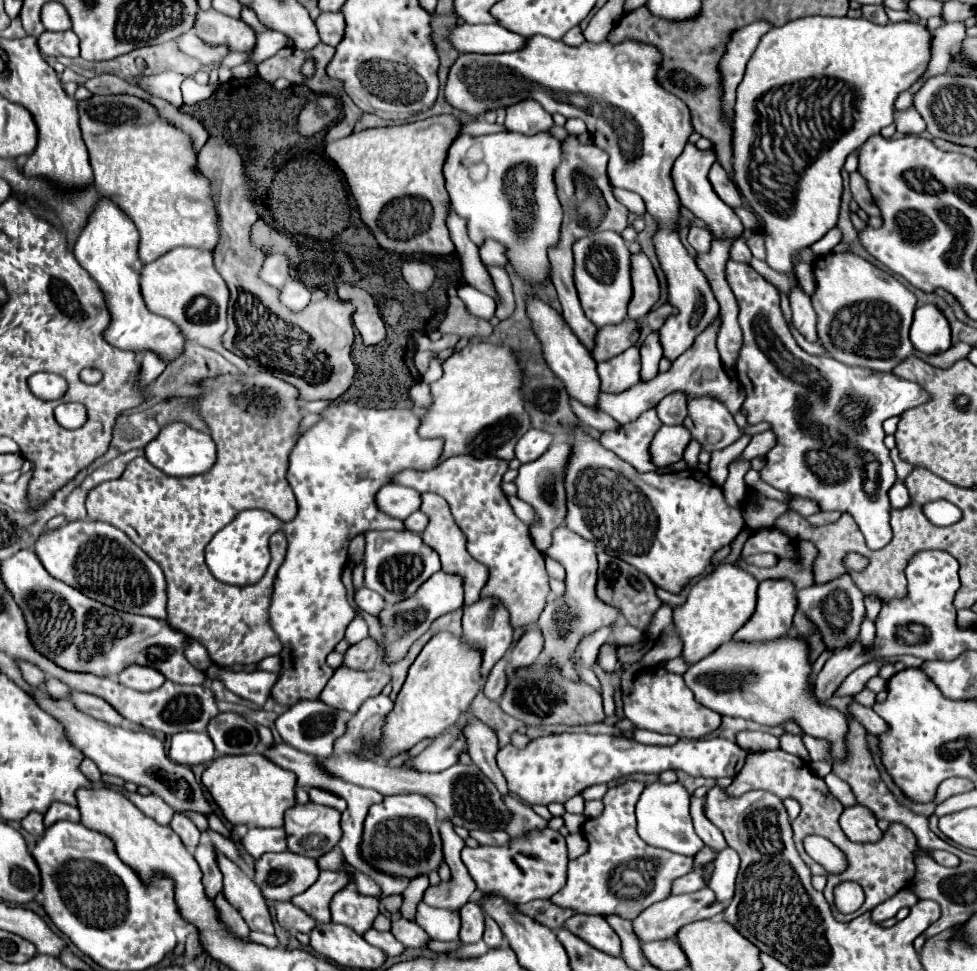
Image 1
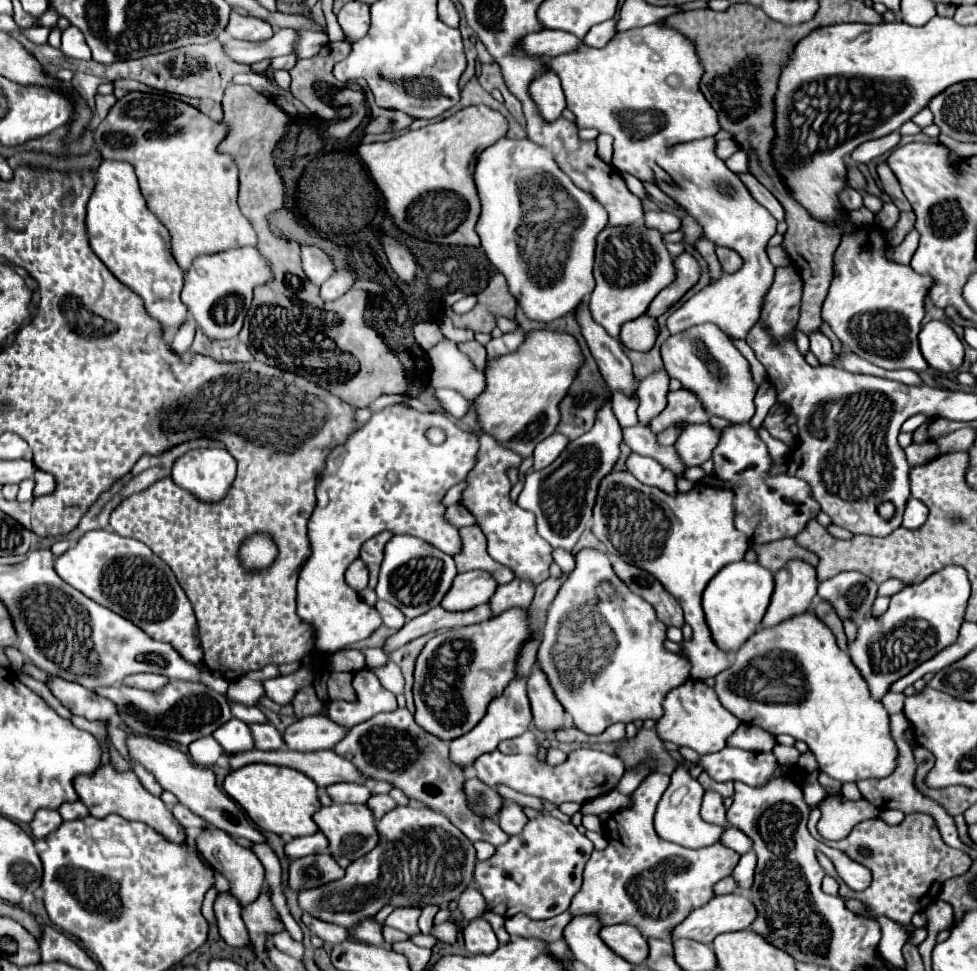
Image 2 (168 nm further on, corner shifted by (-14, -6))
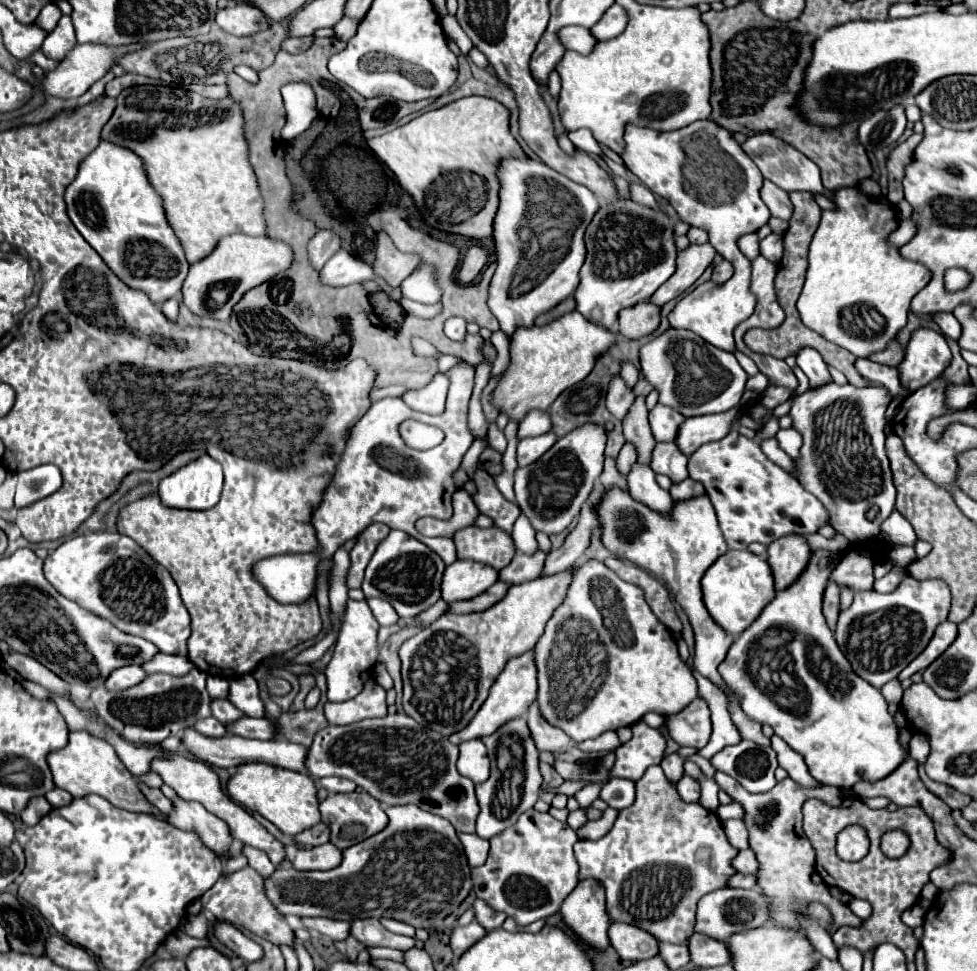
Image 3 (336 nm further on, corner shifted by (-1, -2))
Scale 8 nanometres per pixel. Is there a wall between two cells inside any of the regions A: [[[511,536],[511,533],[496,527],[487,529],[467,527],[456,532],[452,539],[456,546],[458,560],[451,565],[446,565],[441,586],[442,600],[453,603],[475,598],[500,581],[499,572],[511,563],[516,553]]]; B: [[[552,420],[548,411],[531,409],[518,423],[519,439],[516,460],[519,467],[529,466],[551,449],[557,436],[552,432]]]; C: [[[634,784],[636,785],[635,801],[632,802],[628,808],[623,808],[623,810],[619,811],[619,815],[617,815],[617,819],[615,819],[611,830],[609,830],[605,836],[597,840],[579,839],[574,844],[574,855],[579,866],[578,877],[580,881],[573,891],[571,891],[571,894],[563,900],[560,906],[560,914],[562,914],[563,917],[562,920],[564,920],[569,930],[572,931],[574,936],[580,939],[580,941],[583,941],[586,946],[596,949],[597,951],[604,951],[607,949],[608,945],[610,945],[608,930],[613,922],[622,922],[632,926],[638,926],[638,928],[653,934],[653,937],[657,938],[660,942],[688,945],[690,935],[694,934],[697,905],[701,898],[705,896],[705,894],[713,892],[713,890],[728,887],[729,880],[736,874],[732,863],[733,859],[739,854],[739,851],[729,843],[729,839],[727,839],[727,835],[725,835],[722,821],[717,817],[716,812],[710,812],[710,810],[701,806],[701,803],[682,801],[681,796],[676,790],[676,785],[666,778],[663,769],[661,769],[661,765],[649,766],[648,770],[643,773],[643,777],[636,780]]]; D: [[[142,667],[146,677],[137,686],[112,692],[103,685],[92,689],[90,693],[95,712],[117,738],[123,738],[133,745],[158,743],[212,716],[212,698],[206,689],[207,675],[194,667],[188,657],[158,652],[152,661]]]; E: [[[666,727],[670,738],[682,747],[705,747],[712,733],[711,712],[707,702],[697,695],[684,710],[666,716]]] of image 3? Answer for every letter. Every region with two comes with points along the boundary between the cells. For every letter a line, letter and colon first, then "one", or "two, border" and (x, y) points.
A: two, border (458, 559), (466, 558), (481, 561), (500, 570)
B: two, border (551, 431), (523, 437), (519, 440)
C: two, border (580, 881), (588, 877), (595, 878), (601, 884), (605, 891), (605, 911), (611, 923)
D: two, border (193, 666), (183, 675), (172, 675), (163, 672), (146, 675)
E: one

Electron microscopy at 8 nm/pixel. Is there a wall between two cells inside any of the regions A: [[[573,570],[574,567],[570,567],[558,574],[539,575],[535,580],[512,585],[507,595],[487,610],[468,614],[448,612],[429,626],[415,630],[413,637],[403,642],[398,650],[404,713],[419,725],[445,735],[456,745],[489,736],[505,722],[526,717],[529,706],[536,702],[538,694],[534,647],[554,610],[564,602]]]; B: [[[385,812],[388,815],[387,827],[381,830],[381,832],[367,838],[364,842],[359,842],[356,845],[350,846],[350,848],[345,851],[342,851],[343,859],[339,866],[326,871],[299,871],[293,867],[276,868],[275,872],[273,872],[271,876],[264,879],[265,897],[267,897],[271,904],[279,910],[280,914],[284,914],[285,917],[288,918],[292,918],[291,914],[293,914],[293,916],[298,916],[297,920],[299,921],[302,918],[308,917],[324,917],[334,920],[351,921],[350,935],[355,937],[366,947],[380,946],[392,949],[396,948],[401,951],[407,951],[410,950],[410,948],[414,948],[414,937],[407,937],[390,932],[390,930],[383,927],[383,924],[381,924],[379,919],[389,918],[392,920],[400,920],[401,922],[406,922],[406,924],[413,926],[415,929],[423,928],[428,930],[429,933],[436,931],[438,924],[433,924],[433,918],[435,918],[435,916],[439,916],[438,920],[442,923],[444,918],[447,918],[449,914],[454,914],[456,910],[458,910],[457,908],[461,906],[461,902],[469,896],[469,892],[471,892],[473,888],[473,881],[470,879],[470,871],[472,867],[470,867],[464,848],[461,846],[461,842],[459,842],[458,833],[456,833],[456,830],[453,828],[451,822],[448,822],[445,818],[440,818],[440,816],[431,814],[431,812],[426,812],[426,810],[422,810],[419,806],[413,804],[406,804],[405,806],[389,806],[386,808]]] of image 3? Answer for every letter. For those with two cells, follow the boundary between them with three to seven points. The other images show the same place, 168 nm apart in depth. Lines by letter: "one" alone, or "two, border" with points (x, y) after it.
A: two, border (533, 649), (514, 655), (506, 663), (472, 718), (461, 729), (447, 736)
B: two, border (378, 920), (375, 917), (367, 917), (351, 921)

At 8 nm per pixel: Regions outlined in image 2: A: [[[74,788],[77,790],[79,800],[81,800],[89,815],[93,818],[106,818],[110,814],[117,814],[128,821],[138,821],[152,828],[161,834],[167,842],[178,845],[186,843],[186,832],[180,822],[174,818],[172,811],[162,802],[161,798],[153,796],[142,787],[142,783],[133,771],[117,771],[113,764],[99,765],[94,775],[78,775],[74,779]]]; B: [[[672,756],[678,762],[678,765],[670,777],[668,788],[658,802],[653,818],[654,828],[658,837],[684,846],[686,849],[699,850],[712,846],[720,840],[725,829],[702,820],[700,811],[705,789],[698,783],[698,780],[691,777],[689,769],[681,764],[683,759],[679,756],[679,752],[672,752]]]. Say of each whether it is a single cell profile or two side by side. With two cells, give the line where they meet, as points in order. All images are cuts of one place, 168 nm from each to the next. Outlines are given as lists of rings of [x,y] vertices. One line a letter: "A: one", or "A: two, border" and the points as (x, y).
A: one
B: one

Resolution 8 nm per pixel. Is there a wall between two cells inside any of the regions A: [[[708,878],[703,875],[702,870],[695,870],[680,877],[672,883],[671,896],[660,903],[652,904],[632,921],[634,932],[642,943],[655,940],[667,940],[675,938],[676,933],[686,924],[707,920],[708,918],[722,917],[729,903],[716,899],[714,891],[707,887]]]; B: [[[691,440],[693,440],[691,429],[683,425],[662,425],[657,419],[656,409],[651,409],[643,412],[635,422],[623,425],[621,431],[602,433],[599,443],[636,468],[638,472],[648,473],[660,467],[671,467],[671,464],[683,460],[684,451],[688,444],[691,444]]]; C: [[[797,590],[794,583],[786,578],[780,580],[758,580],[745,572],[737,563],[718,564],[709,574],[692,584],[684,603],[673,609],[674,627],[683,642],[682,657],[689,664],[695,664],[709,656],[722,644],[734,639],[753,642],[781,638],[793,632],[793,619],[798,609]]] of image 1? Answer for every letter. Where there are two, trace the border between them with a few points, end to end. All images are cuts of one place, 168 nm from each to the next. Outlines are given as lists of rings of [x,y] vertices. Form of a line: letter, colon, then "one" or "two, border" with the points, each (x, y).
A: two, border (706, 887), (696, 891), (671, 895)
B: two, border (662, 425), (651, 439), (649, 448), (651, 461), (657, 468)
C: two, border (759, 583), (756, 591), (755, 608), (749, 618), (733, 634), (733, 638)

